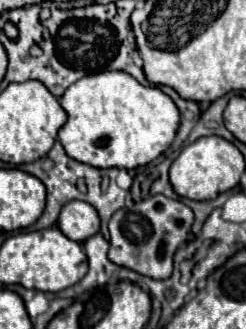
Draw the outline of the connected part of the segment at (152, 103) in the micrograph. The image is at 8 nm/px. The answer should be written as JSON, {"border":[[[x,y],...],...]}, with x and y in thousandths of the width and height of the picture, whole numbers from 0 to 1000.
{"border":[[[415,216],[293,252],[244,295],[276,368],[236,398],[276,477],[398,514],[553,514],[650,477],[707,429],[732,343],[642,264],[585,264],[496,216]]]}

